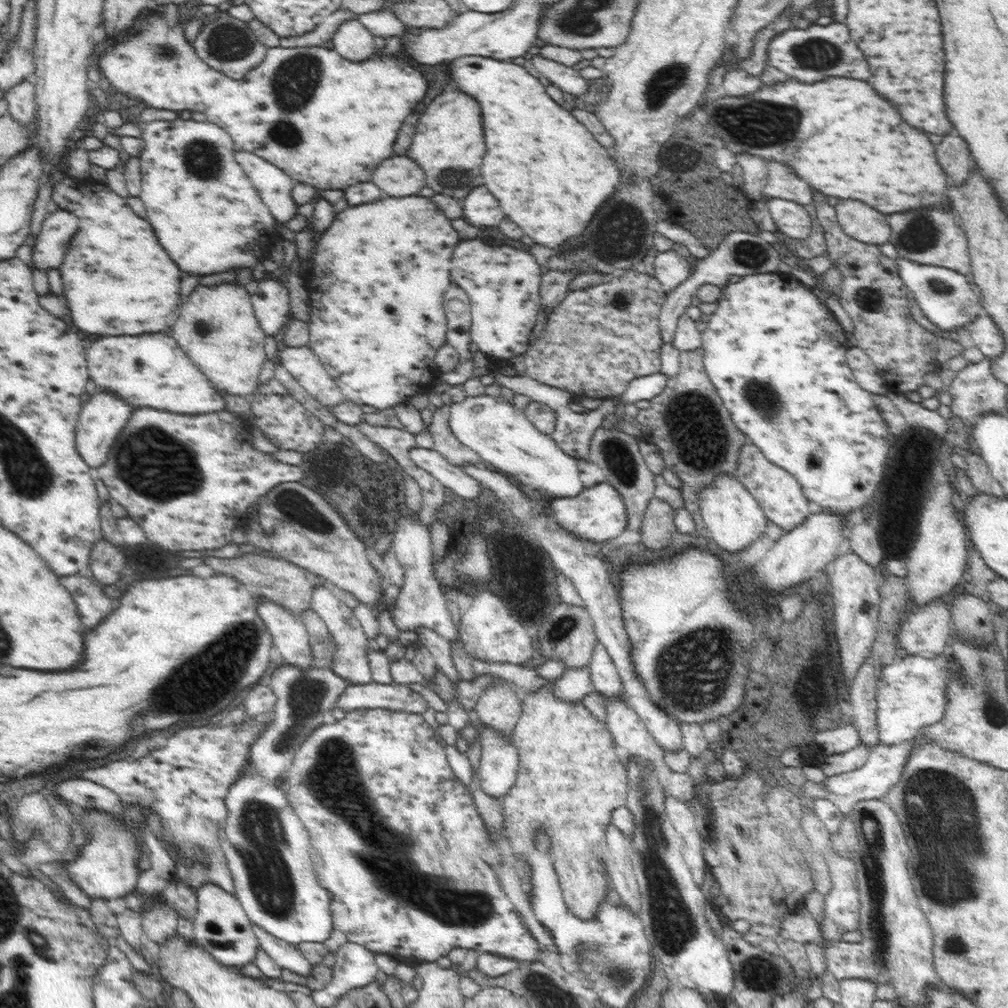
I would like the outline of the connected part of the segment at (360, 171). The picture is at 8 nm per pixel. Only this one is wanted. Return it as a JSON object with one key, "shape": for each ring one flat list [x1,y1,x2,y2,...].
{"shape":[[153,9,148,16,142,19,142,30,140,30,138,34,130,36,127,40,124,40,123,43,116,43,111,49,104,52,99,60,98,69,106,76,107,80,110,80,114,88,113,92,120,92,124,95,129,94,132,98,138,96,136,99,144,101,146,106,164,109,165,111,180,112,182,110,190,110,191,112,204,112,207,121,223,128,232,137,232,140,238,148,252,152,256,154,256,156,275,164,290,176,290,178,293,178,294,181,314,186,320,192,323,190,344,191,348,186,354,186,354,184,358,184,358,182,370,182,374,168,376,168,384,158,394,156,392,146,394,146,398,128,402,126,404,118,406,118,408,114,412,114,412,110,416,108,416,104,418,104,418,102,424,98,424,94,426,94,426,80,424,80,424,76,422,76,416,68,412,68,410,64,402,62,402,55,400,53,390,55,389,57,376,55,378,49,384,47,386,44,384,37,375,38,374,44,376,45,376,50,374,50,374,54,368,56,368,60,362,60,361,62,346,60,343,56,340,56,339,52,336,52,334,49,326,49,323,46,306,48,269,47,266,58,264,58,256,68,252,68,246,76,241,77,240,80,236,80,233,77,226,76,223,72,210,68,210,66,196,54,193,45,188,43,186,37,184,37,183,23,184,22,179,20,175,25,169,26,166,23,164,13,156,13,155,9]]}

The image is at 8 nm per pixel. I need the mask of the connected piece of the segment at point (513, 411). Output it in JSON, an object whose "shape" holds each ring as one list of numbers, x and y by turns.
{"shape":[[487,395,466,397,462,402,449,406,449,427,458,445,466,445,476,451,484,463,491,464,506,475,512,476,518,482,532,486,534,489,543,488,552,498,573,497,584,488,578,471,578,461,564,453,554,442,551,435,540,432,525,416,524,412,516,409,513,404,498,402,498,398]]}

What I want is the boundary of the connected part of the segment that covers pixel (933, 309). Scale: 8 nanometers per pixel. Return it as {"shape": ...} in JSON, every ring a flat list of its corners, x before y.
{"shape":[[899,256,896,264,901,281,911,291,920,311,943,332,958,332,976,318,986,317,985,309,979,301,980,298,972,290,969,276,944,267,920,264]]}

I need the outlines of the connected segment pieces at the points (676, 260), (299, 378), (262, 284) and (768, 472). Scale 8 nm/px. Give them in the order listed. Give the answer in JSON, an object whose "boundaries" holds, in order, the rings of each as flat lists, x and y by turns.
{"boundaries":[[[670,249,665,252,658,251,654,260,654,270,654,276,660,281,664,294,668,294,688,278,692,264,689,263,688,258]],[[287,346,282,352,278,352,276,357,276,362,321,405,331,408,345,400,340,388,310,346,299,348]],[[277,279,258,281,257,291,250,295,254,315,266,336,274,337,287,324,290,311,289,292,286,283]],[[752,442,743,443,738,453,739,462,735,470,737,479,751,492,767,520,776,523,785,532,802,524,814,512,811,502,804,496,800,483,787,470,768,462,758,447]]]}

